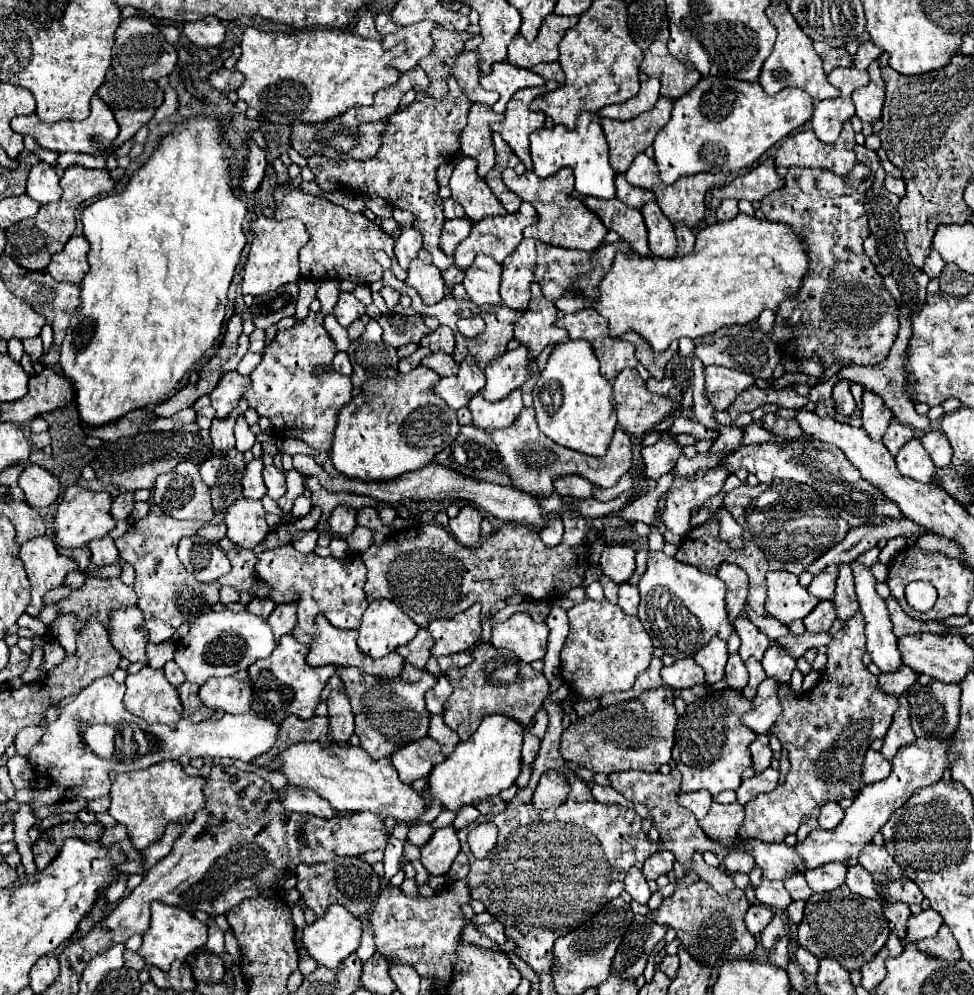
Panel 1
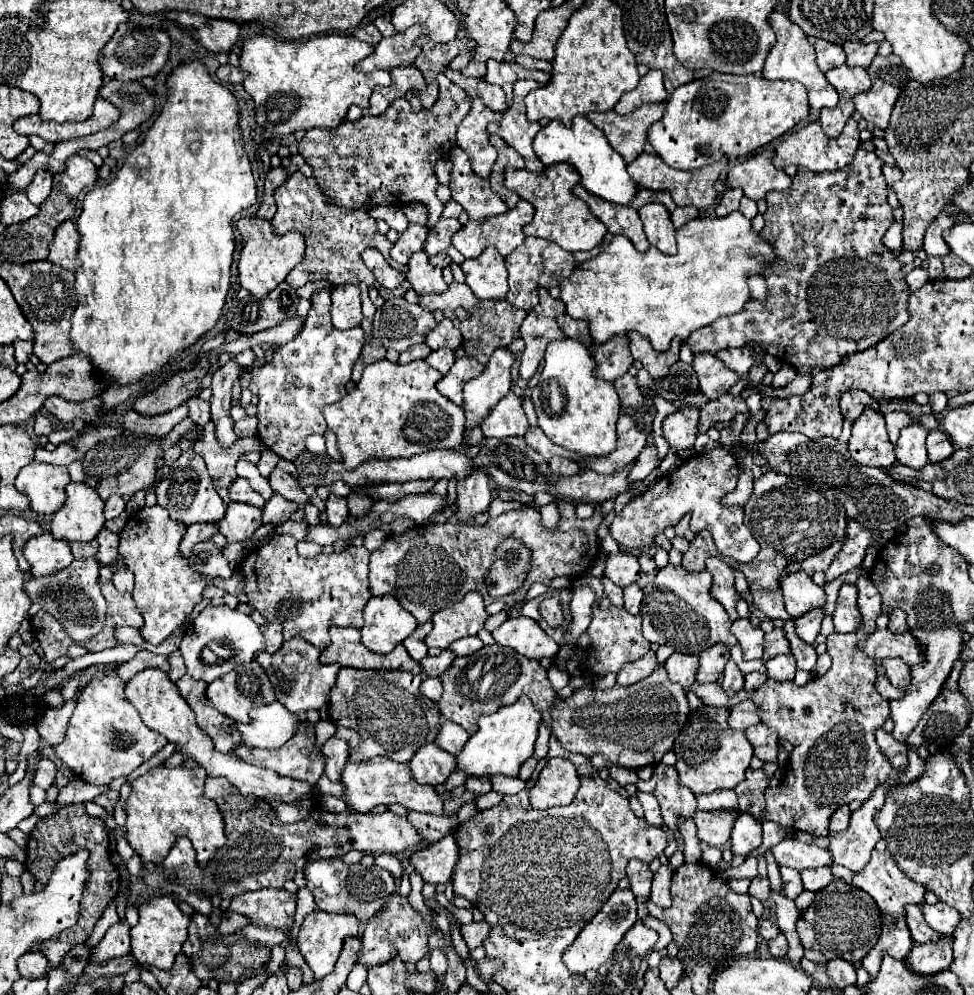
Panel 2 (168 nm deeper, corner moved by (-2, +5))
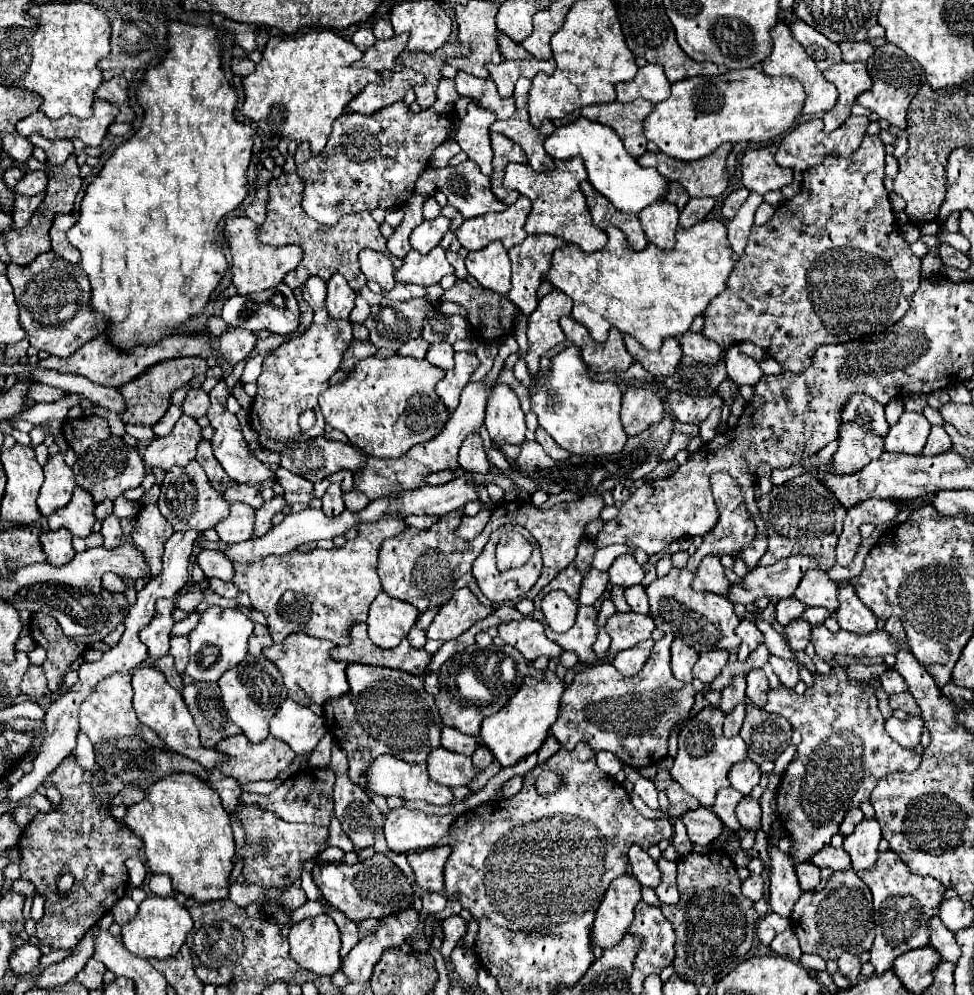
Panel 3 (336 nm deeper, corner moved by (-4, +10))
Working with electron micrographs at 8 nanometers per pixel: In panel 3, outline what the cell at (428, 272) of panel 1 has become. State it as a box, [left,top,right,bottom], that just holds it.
[394,247,454,285]

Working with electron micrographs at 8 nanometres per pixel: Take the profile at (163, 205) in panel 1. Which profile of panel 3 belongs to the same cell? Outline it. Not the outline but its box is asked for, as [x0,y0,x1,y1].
[68,21,252,351]

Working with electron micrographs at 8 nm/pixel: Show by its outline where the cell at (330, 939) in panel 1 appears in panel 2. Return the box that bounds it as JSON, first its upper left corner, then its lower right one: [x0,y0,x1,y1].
[298,910,358,978]

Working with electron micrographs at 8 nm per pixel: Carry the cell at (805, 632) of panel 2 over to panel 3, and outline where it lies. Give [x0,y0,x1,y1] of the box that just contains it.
[784,619,810,651]

